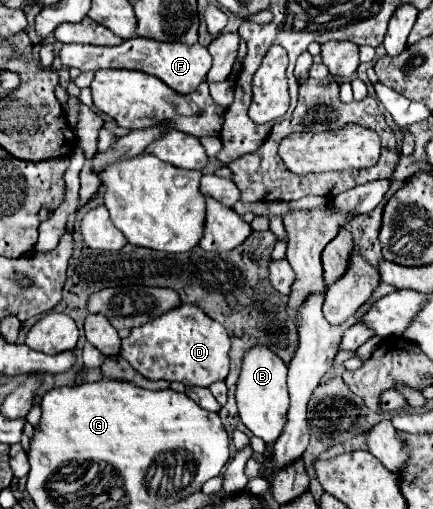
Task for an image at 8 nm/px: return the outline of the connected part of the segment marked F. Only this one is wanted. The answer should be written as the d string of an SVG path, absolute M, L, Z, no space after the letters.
M130 38L118 46L90 46L90 44L64 44L58 52L58 58L64 68L80 68L80 70L100 70L100 68L132 68L148 72L168 84L172 90L190 94L204 82L210 66L212 56L210 52L200 46L186 46L180 42L158 42L150 38Z

